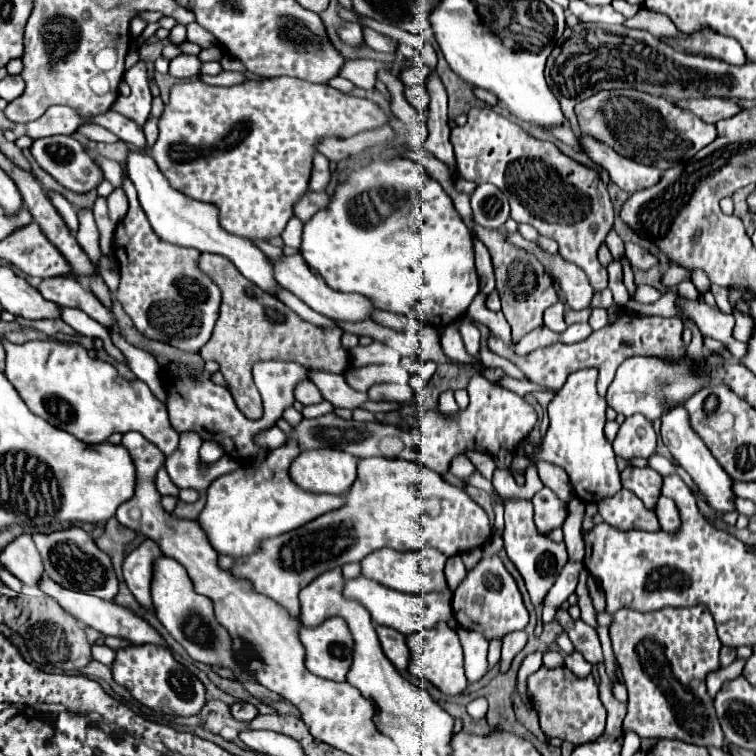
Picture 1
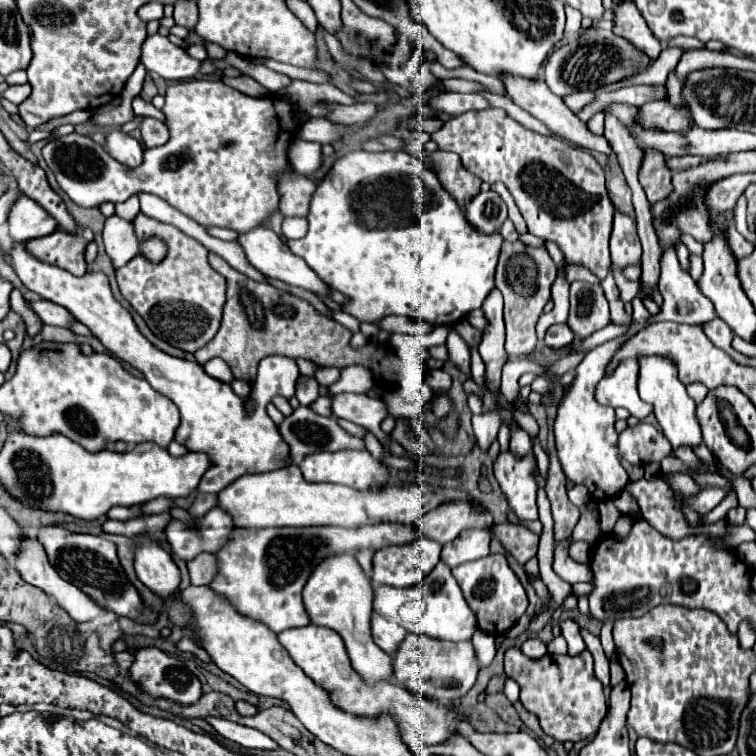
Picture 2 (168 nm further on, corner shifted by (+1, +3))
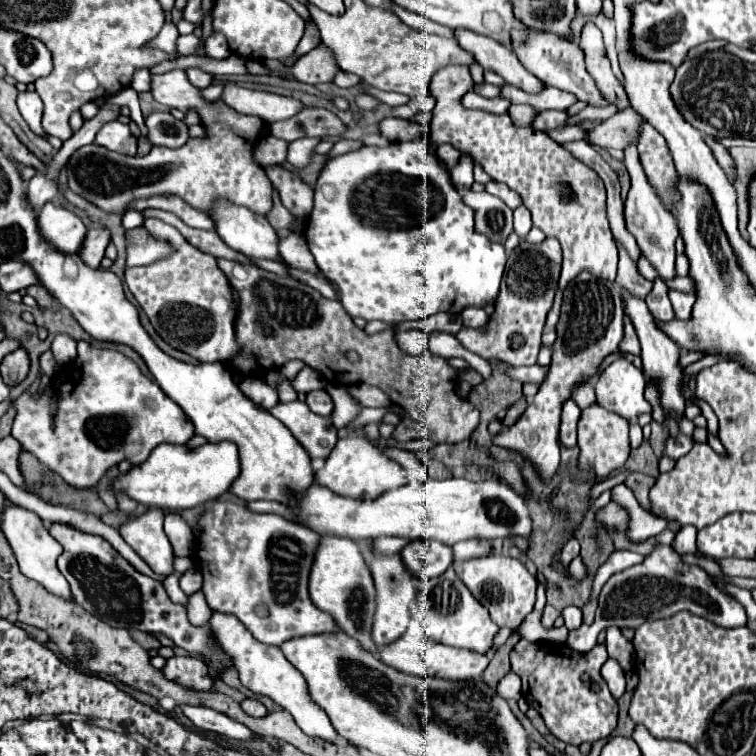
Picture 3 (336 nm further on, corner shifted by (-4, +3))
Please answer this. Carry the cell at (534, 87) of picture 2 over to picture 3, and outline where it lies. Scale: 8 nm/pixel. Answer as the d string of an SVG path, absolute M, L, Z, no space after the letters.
M454 31L456 41L462 49L474 55L474 59L484 67L500 75L506 83L516 85L518 89L538 95L544 91L544 83L526 71L526 67L518 61L518 57L512 51L506 51L500 43L494 43L494 39L486 39L484 35L474 35L472 31Z

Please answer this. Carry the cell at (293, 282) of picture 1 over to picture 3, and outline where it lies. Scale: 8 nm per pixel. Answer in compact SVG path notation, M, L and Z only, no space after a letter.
M218 201L212 211L216 233L234 251L240 251L254 259L278 261L278 235L266 217L254 215L244 207L236 207L228 201Z

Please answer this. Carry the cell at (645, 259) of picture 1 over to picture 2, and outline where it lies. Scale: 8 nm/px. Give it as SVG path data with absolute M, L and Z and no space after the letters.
M615 209L613 231L611 231L611 259L613 267L625 269L627 265L637 265L641 259L641 241L637 235L635 221Z

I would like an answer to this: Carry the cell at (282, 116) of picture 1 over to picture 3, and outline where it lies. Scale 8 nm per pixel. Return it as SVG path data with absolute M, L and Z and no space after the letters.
M174 69L162 75L152 75L152 95L158 103L166 103L168 107L180 109L182 113L190 113L192 109L200 117L200 125L206 129L206 137L190 137L182 147L176 149L166 149L166 147L152 147L152 151L144 157L128 157L128 155L118 155L114 151L108 151L106 147L100 147L98 143L90 143L80 147L66 163L68 171L68 185L70 189L100 207L102 211L108 213L122 213L132 201L136 199L148 199L148 197L158 197L158 195L178 195L184 199L190 207L204 211L210 215L210 209L214 207L216 201L226 199L230 203L236 203L240 207L246 207L254 211L256 215L268 215L272 209L272 183L266 177L264 169L254 161L254 147L266 135L266 121L256 117L256 115L244 115L228 107L222 99L218 101L206 101L202 97L202 91L194 87L182 69Z

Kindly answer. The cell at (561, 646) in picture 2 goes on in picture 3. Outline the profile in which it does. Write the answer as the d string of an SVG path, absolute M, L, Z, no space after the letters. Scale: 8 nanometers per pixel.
M654 545L654 549L644 557L642 563L634 565L634 567L628 567L620 573L614 573L602 587L600 591L600 597L598 597L598 611L596 611L596 619L592 625L582 624L578 629L569 632L566 646L579 653L586 653L590 651L597 643L598 633L616 625L616 627L638 627L640 623L646 623L650 619L666 619L678 611L692 611L694 615L700 615L700 617L706 617L710 619L712 623L720 625L720 627L744 627L746 625L746 613L744 613L744 607L734 599L730 597L728 593L724 593L720 587L714 585L714 579L698 565L688 565L688 563L682 563L680 555L672 549L672 545Z

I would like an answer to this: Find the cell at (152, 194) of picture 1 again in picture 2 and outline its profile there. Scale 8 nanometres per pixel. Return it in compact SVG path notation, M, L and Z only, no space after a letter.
M113 129L105 135L105 147L111 157L115 157L127 167L139 167L143 161L143 149L139 141L119 129Z

